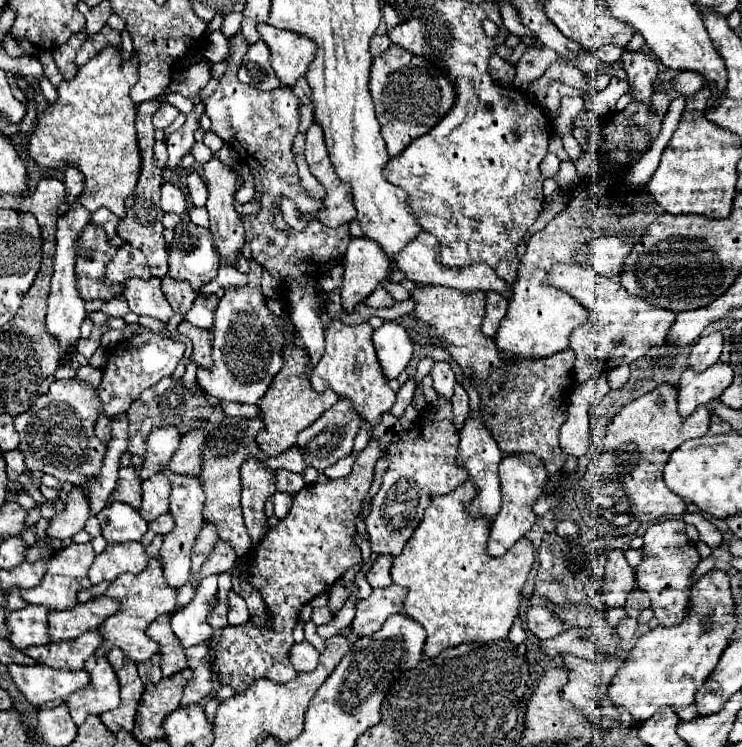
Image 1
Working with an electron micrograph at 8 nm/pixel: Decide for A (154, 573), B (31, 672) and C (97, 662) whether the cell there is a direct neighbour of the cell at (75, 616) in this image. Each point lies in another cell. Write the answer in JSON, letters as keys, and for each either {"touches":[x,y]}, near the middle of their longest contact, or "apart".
{"A":{"touches":[113,613]},"B":"apart","C":"apart"}

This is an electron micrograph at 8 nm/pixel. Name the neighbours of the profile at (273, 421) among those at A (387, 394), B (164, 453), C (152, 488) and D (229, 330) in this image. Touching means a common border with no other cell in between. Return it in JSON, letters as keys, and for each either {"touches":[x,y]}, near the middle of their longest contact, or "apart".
{"A":{"touches":[323,391]},"B":"apart","C":"apart","D":{"touches":[274,376]}}

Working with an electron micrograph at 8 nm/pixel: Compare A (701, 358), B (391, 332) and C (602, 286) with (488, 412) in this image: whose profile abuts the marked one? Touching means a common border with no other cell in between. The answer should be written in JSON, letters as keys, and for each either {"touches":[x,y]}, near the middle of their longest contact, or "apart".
{"A":"apart","B":{"touches":[406,331]},"C":{"touches":[574,360]}}

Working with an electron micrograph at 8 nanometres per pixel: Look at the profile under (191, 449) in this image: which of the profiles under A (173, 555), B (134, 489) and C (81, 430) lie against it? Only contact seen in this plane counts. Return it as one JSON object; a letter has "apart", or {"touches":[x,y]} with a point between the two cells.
{"A":{"touches":[181,474]},"B":"apart","C":"apart"}

